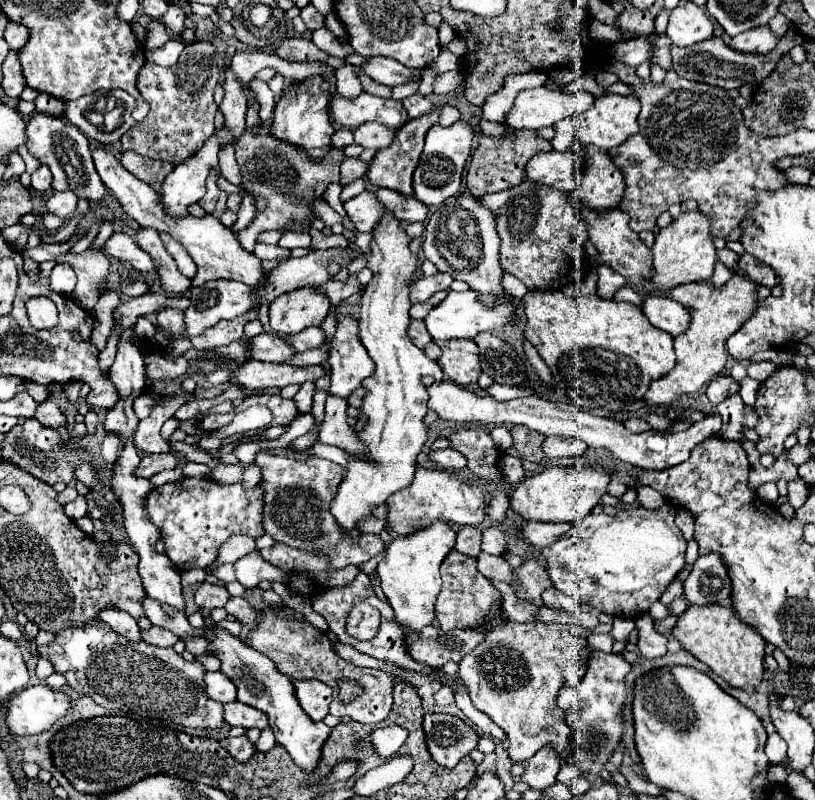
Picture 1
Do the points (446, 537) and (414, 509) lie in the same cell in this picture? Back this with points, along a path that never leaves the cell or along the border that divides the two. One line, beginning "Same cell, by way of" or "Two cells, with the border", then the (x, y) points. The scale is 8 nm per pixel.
Two cells, with the border (386, 526), (391, 526), (398, 534), (406, 535), (428, 527), (434, 520), (441, 520), (451, 525)

